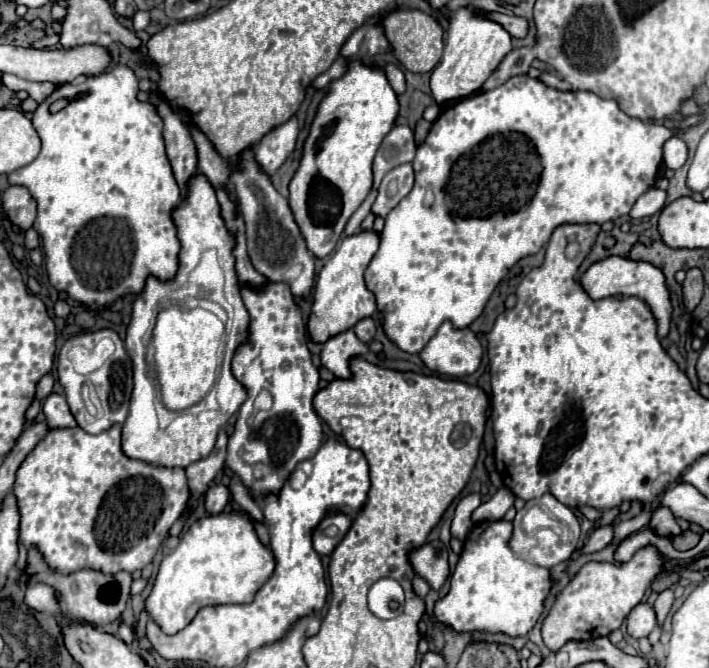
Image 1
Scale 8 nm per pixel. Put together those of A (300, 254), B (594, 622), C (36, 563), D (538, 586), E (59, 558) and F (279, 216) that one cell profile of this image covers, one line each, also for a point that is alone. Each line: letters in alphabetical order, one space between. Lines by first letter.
A F
B
C
D
E

